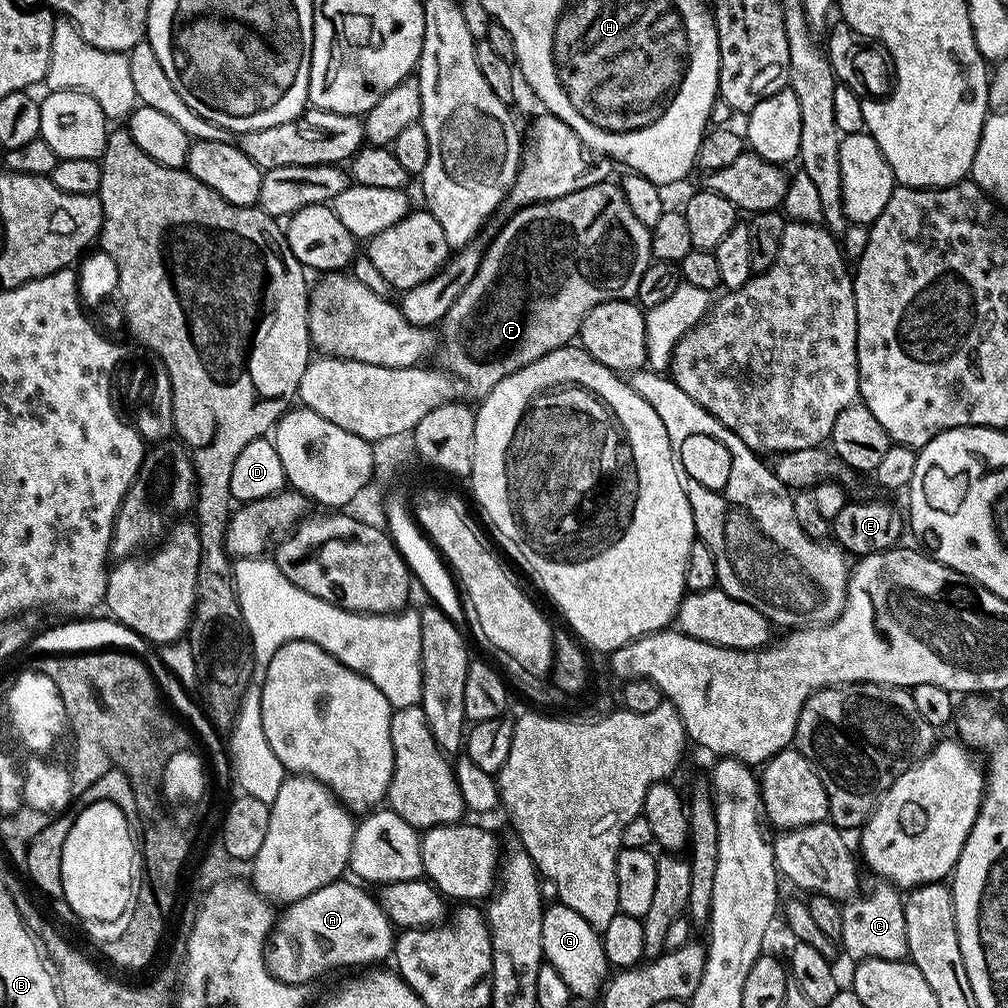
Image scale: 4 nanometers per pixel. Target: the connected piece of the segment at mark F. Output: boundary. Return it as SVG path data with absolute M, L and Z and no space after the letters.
M616 182L586 186L586 190L574 190L574 194L566 194L562 198L544 200L541 204L529 204L526 208L513 211L511 215L512 217L501 226L500 233L489 242L488 249L486 247L483 249L478 270L474 278L470 278L470 286L466 286L466 290L458 294L454 306L450 306L442 321L444 338L442 334L442 343L438 348L441 360L439 363L464 382L467 391L472 394L473 392L487 394L494 385L502 382L502 378L514 374L522 366L542 358L555 348L571 345L579 337L582 322L586 314L594 310L594 306L611 300L632 300L635 297L638 282L642 282L642 274L646 274L646 266L653 261L651 231L645 224L638 222L634 210L630 210L630 202L626 202L626 194L622 194L619 183Z

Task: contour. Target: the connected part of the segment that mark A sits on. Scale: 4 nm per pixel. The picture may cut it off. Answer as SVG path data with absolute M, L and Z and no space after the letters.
M341 878L330 882L326 886L322 886L318 890L314 890L314 894L306 894L306 898L301 900L293 900L291 904L283 909L284 913L279 913L278 919L272 925L272 933L268 935L268 942L264 949L264 959L268 961L268 968L274 976L287 984L303 984L307 985L308 980L312 980L315 976L320 976L323 972L328 972L331 968L348 968L351 964L364 964L360 966L376 966L384 959L391 957L394 952L394 926L390 922L390 918L386 916L382 910L379 899L375 895L372 896L367 892L367 887L361 886L359 883L353 882L348 878Z

